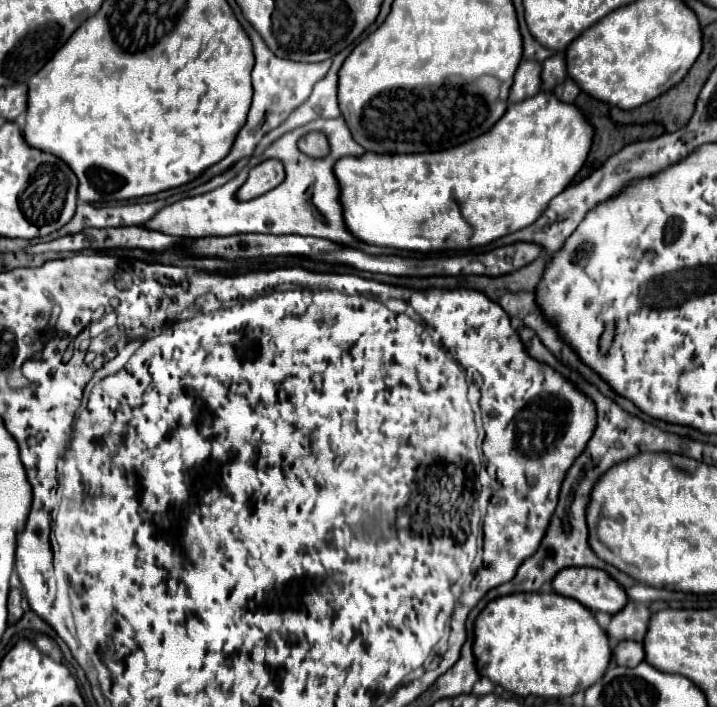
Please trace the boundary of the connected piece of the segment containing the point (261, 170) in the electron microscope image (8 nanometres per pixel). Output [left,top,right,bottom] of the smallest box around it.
[237,159,285,201]

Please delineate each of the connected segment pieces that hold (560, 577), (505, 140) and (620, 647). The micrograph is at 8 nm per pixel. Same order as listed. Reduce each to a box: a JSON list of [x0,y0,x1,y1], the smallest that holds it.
[[551,567,627,615],[333,79,593,253],[613,641,643,667]]

